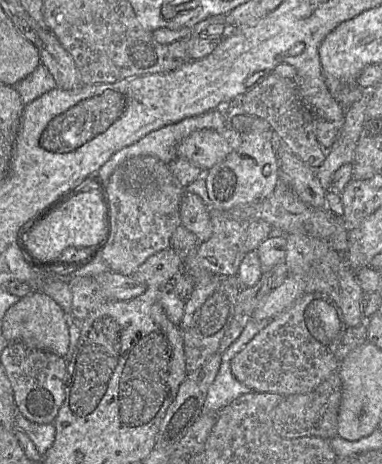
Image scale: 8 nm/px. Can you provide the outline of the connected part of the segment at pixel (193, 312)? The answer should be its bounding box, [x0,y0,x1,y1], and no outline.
[170,224,242,373]

